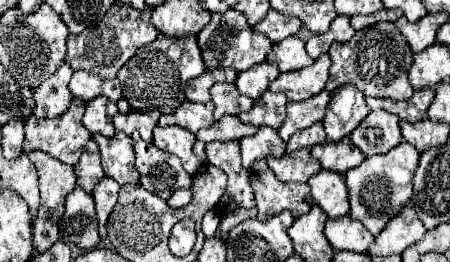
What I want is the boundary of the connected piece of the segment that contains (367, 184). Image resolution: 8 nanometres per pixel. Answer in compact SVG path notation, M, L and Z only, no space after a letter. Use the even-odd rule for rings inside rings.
M401 142L399 146L391 148L387 154L365 158L357 168L351 168L345 174L349 194L351 194L349 196L351 218L359 220L371 234L379 234L387 224L387 220L411 198L413 174L415 174L417 162L419 162L419 152L411 144Z

